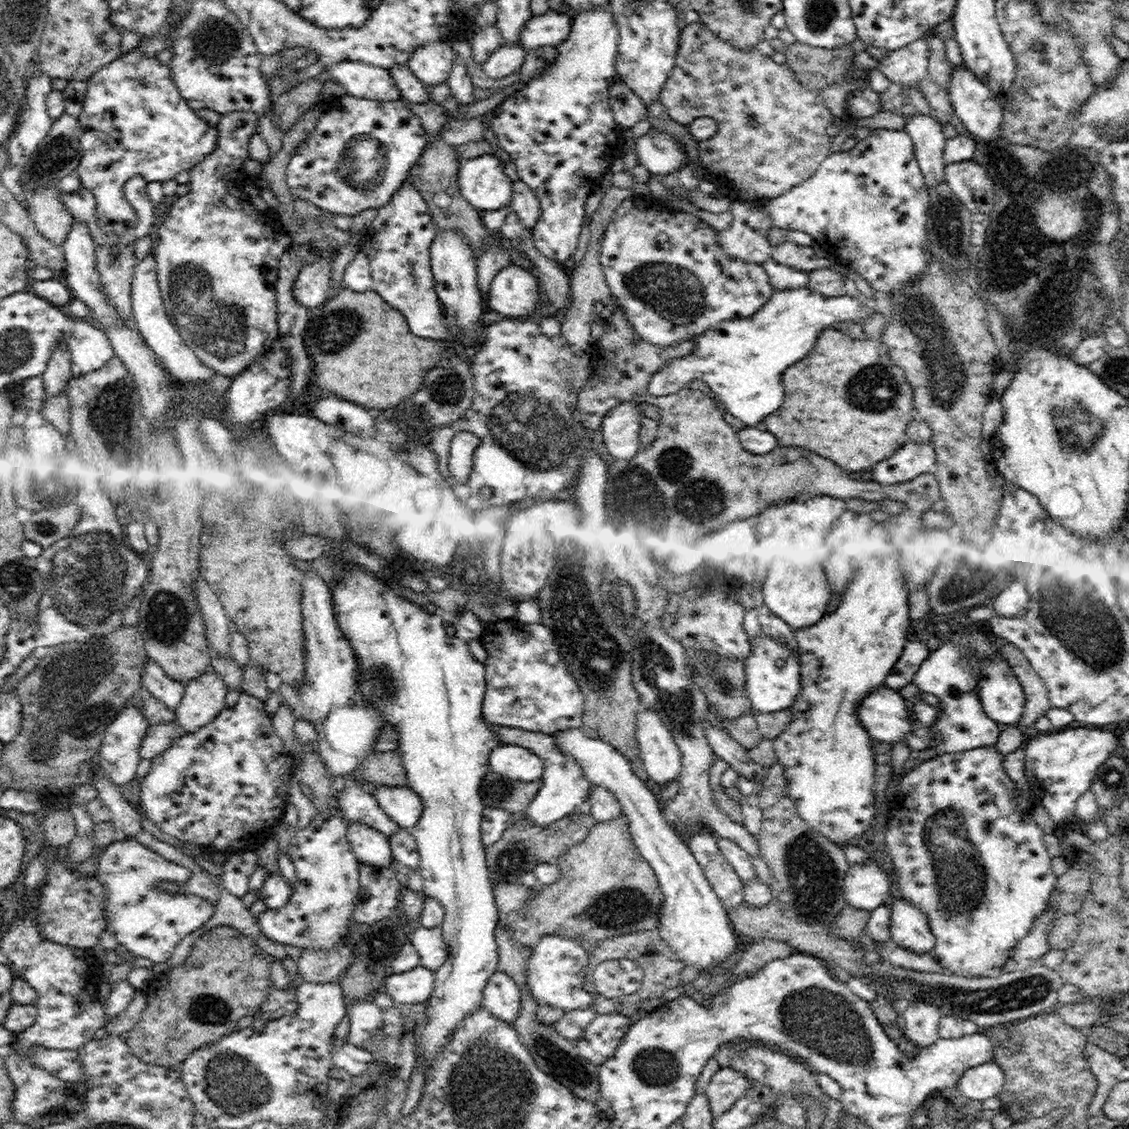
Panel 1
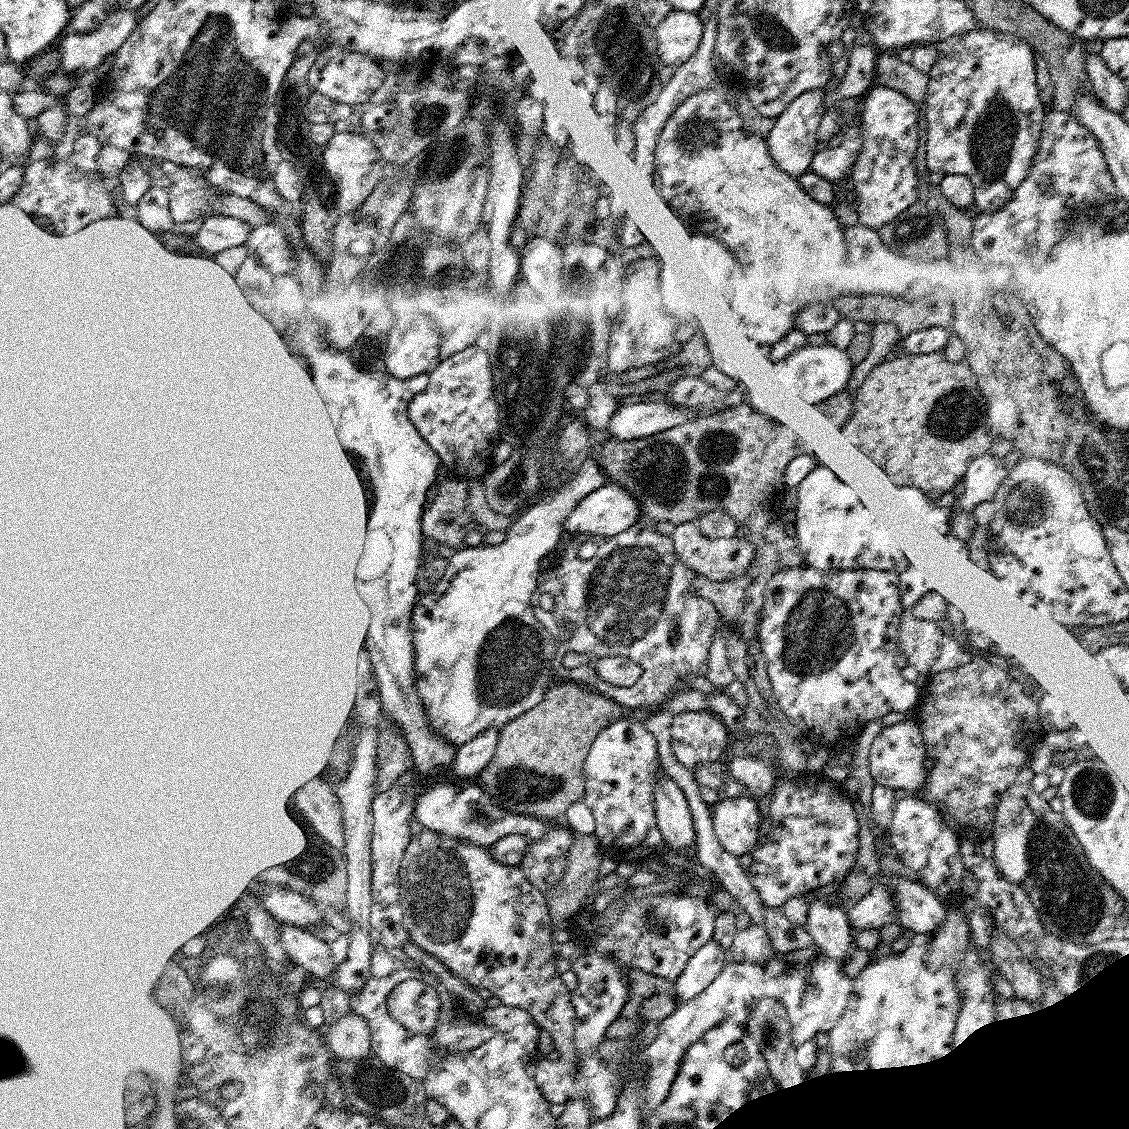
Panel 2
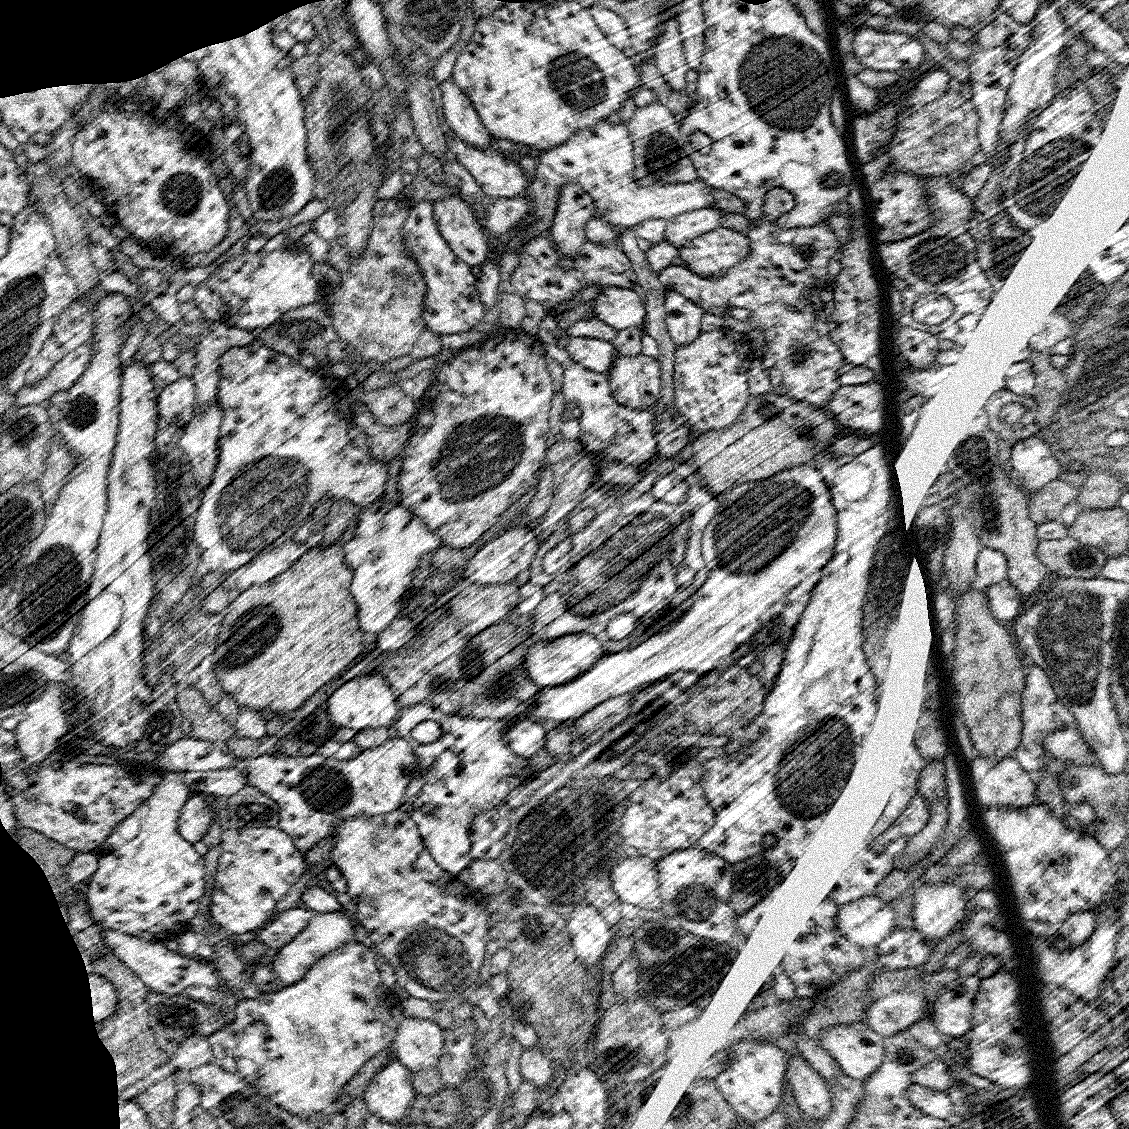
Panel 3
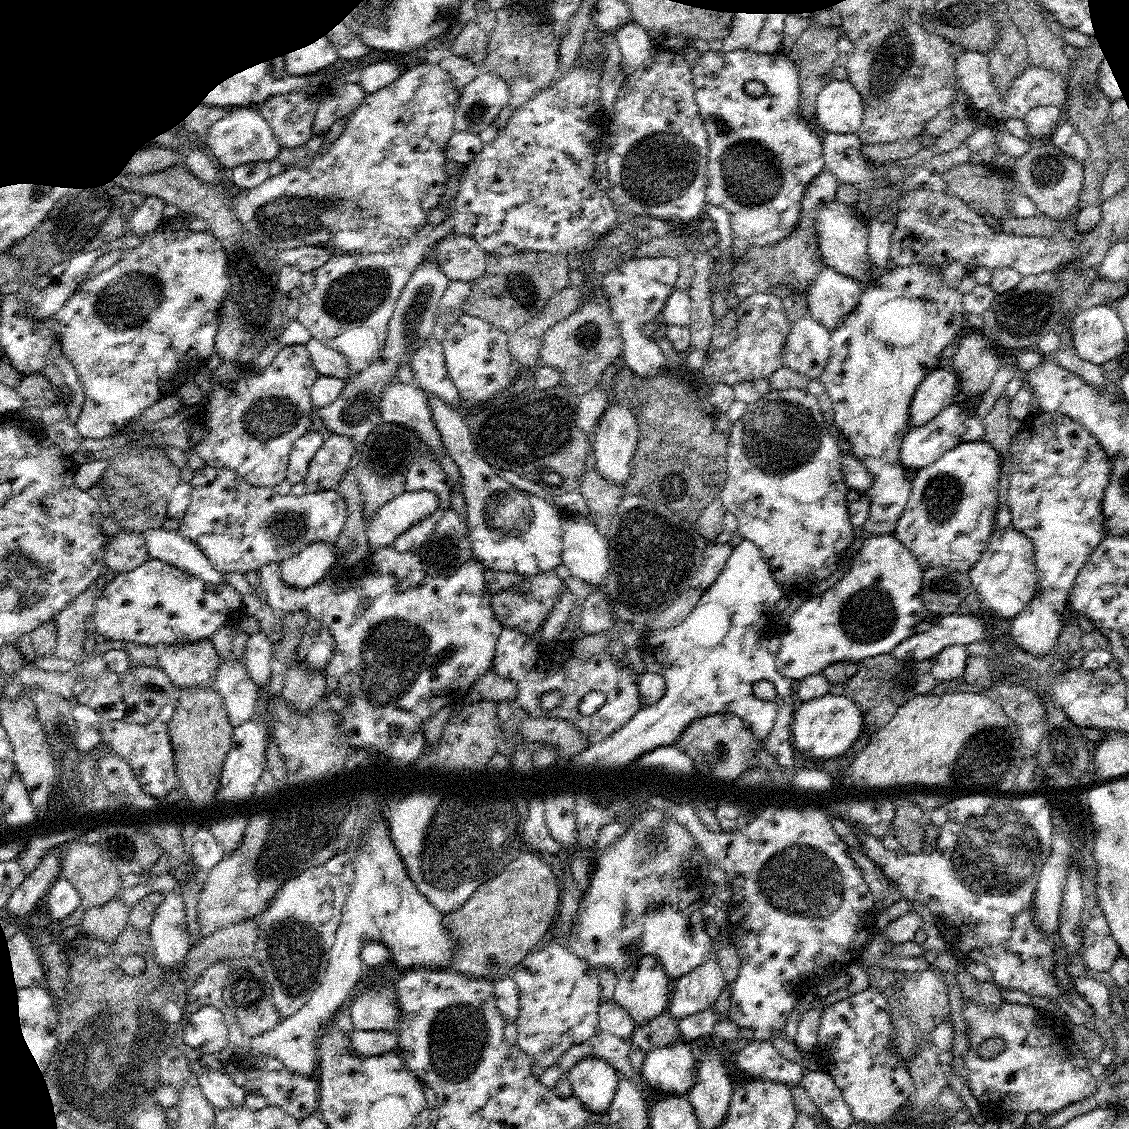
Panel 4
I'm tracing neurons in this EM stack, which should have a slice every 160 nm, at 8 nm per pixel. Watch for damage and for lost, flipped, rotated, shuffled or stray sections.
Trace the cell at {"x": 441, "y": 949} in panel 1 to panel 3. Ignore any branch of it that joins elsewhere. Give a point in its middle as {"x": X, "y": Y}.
{"x": 854, "y": 1046}

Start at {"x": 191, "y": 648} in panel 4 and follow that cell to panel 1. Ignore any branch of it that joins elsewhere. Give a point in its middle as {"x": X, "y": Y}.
{"x": 204, "y": 699}

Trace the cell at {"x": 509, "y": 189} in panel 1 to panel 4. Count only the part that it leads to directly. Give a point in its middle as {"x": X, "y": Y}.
{"x": 672, "y": 1068}

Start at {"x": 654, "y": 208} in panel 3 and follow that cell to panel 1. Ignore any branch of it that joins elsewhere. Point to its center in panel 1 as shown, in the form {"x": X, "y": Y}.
{"x": 405, "y": 20}

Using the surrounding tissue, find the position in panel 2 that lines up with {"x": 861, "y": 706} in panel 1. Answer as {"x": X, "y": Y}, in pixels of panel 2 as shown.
{"x": 770, "y": 181}

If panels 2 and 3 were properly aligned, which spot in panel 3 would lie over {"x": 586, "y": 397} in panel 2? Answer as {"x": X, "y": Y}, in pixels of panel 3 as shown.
{"x": 541, "y": 776}

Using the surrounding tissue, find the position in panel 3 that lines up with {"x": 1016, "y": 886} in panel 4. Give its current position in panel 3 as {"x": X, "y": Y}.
{"x": 254, "y": 466}

